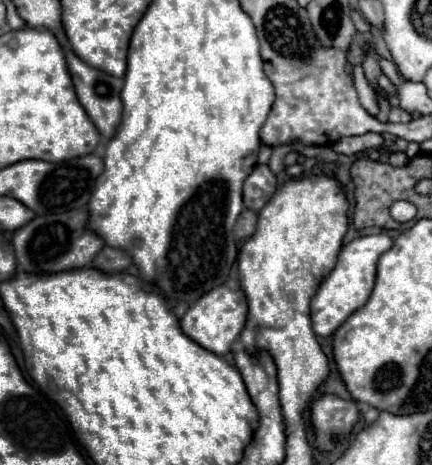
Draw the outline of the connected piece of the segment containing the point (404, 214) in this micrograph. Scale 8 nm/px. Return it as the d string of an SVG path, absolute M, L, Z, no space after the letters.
M394 201L392 207L390 207L390 215L392 215L396 221L404 223L404 221L414 219L416 207L414 207L412 203L408 203L408 201Z

